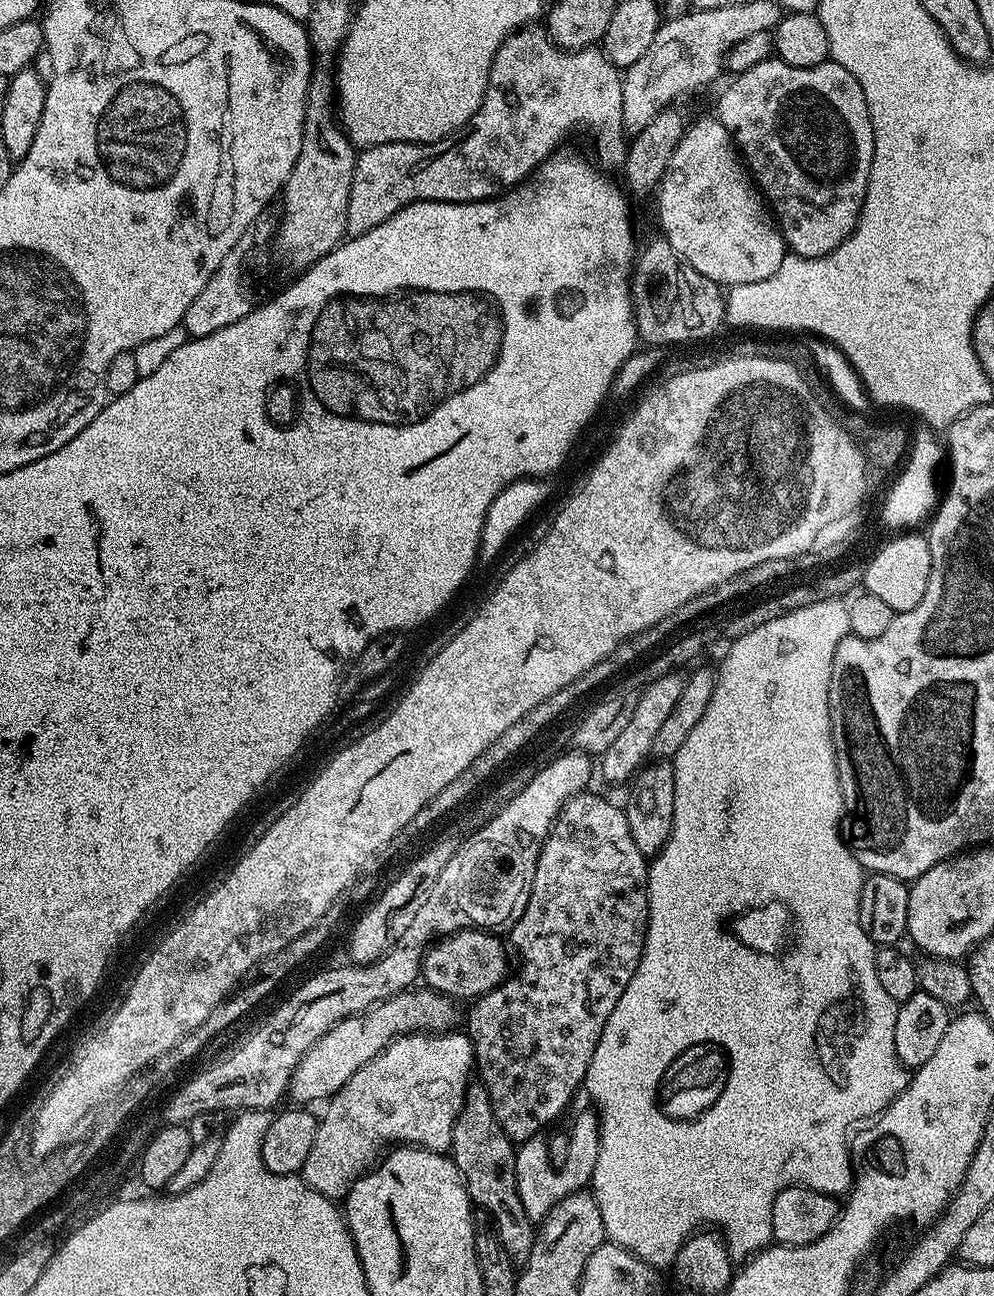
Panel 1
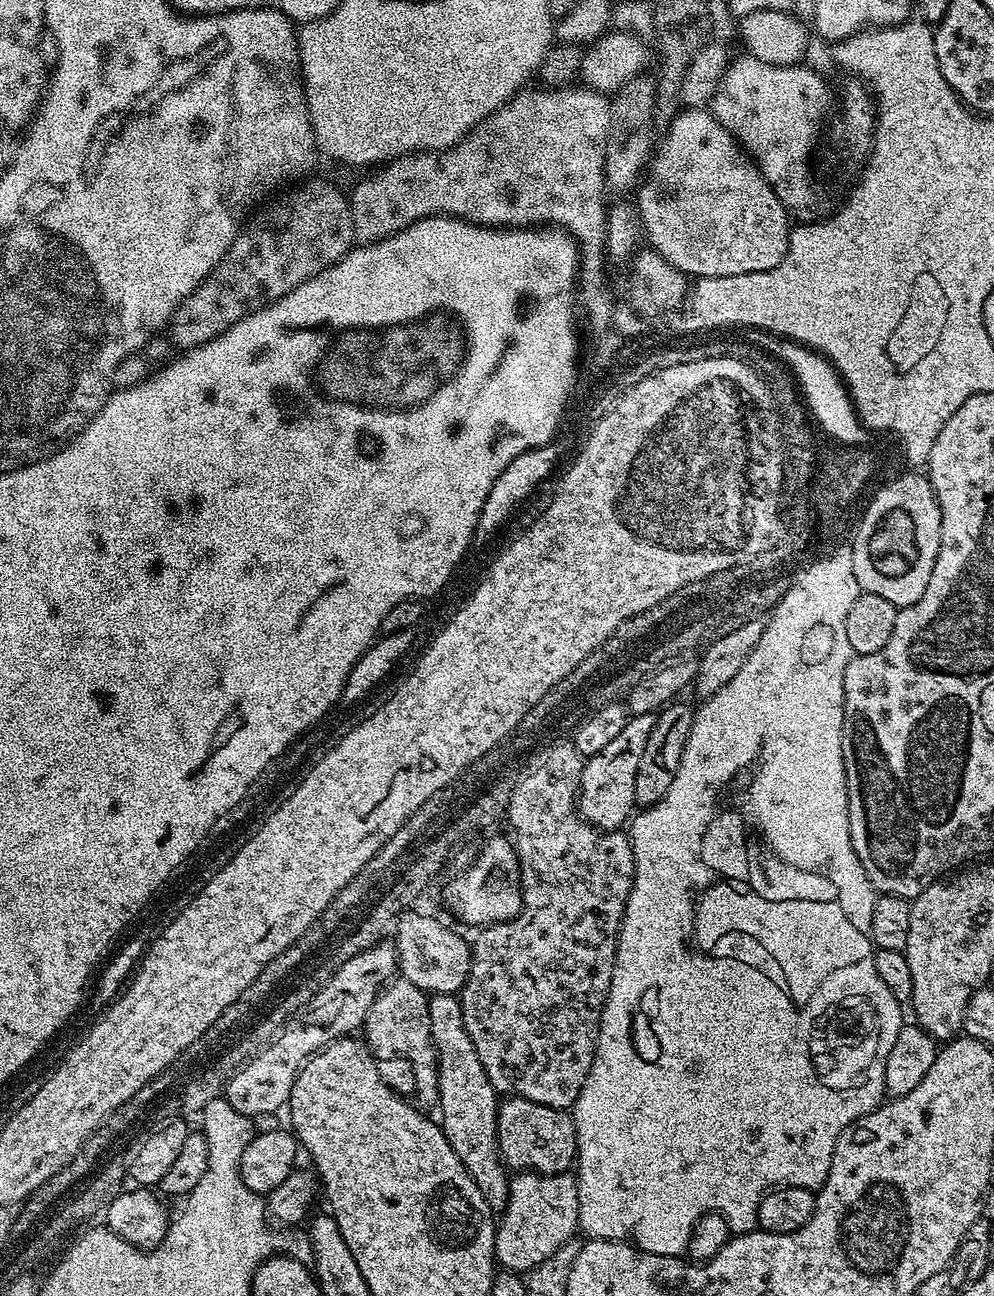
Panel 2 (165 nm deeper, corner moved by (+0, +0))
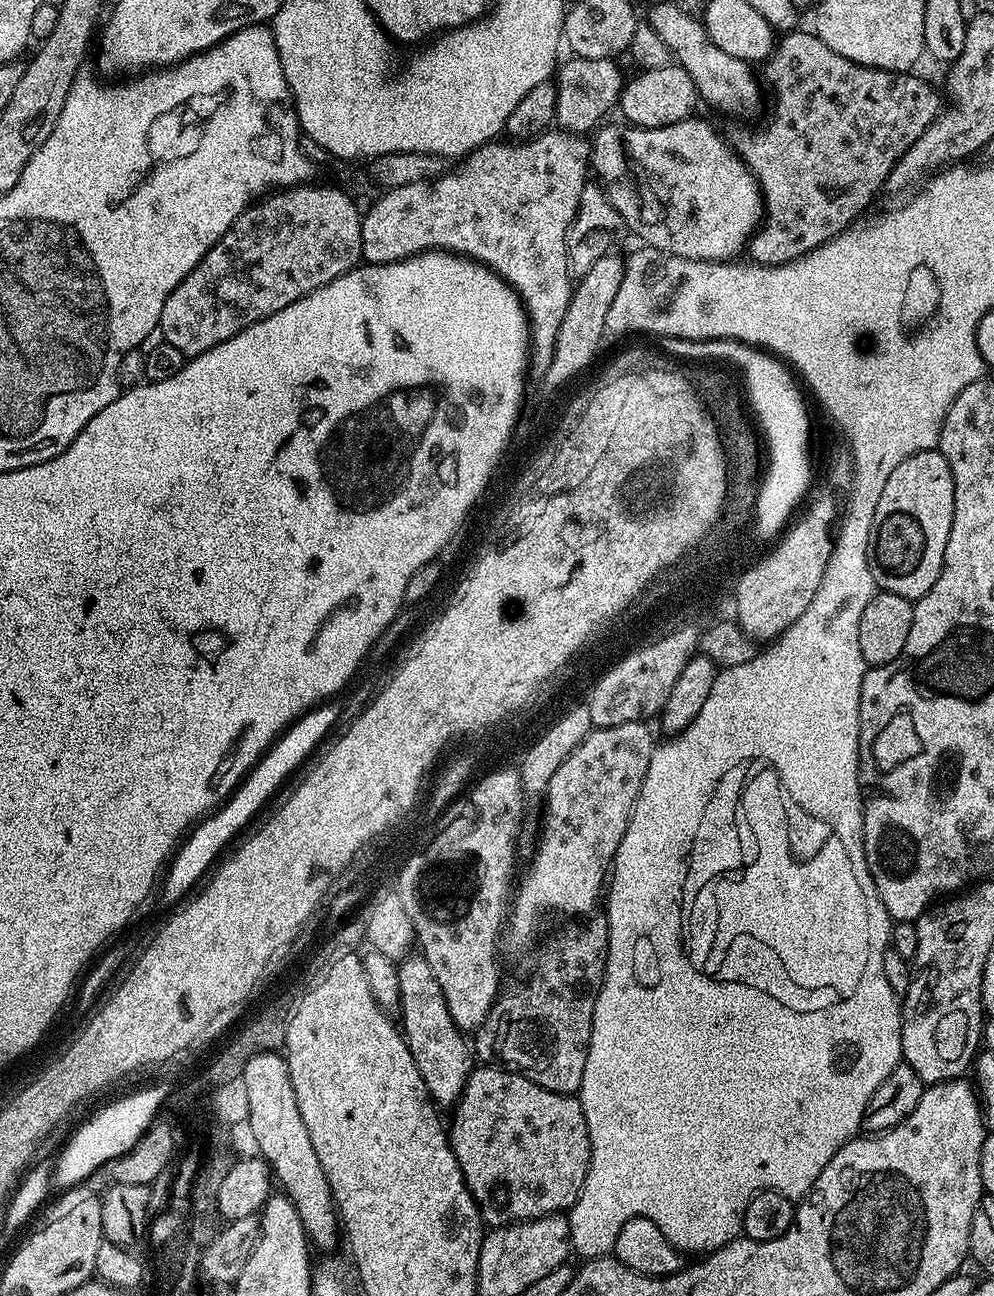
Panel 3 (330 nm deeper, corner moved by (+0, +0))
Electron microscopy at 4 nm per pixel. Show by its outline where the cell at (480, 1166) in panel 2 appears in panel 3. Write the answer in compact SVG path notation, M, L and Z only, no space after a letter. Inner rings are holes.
M409 954L399 961L398 990L398 1024L414 1058L414 1066L418 1066L418 1074L422 1074L422 1082L426 1082L426 1090L433 1104L441 1109L451 1109L459 1101L468 1075L472 1073L473 1049L469 1041L468 1044L464 1041L465 1033L454 1022L454 1018L450 1018L442 986L438 986L438 978L434 978L434 970L430 970L423 955Z

